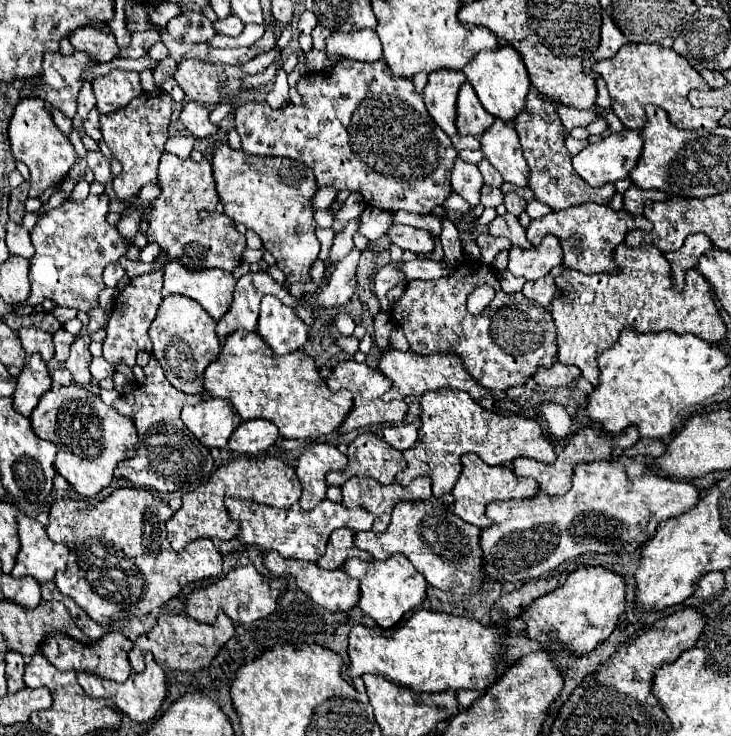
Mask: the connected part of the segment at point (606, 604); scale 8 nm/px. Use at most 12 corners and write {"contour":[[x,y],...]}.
{"contour":[[580,567],[524,609],[528,635],[576,655],[614,631],[626,579]]}

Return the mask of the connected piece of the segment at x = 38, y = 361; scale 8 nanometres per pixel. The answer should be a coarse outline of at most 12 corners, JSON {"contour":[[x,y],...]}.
{"contour":[[32,355],[16,377],[14,409],[30,417],[50,373],[40,355]]}

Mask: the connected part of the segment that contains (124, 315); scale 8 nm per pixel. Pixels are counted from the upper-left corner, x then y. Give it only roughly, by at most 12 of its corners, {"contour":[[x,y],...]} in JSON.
{"contour":[[162,269],[116,295],[102,355],[134,367],[152,349]]}

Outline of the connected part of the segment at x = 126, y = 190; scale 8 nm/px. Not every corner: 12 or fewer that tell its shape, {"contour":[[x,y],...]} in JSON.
{"contour":[[134,97],[100,115],[102,137],[122,163],[120,201],[158,181],[172,97]]}

